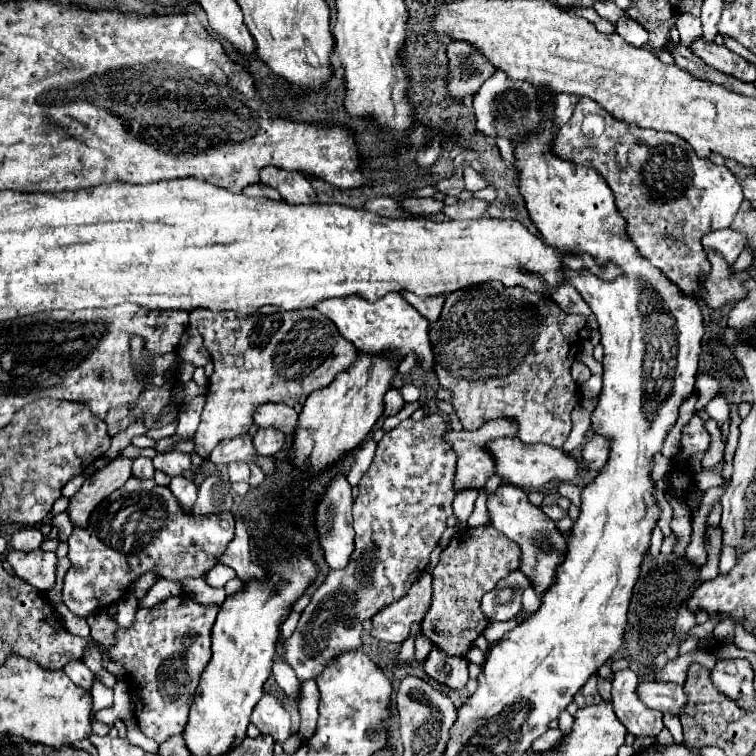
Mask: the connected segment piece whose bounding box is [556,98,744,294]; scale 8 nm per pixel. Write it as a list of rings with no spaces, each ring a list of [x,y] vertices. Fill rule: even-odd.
[[[580,98],[578,106],[574,108],[574,116],[558,130],[556,150],[566,160],[594,168],[606,180],[606,184],[614,192],[616,208],[620,216],[626,220],[626,232],[646,260],[658,266],[658,270],[670,282],[684,288],[686,293],[692,294],[702,290],[698,278],[710,271],[711,264],[704,249],[700,249],[702,246],[700,240],[708,232],[728,228],[744,200],[740,184],[726,166],[716,166],[710,160],[698,158],[692,146],[684,138],[678,138],[676,134],[656,132],[640,126],[628,126],[626,122],[616,122],[616,118],[612,118],[604,108],[600,108],[590,98]],[[588,114],[600,114],[604,118],[604,132],[600,136],[584,136],[582,120]]]

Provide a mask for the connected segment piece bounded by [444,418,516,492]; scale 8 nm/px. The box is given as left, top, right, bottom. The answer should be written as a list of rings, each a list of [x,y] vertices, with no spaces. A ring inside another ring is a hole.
[[[500,418],[500,420],[490,420],[486,422],[482,428],[474,430],[474,432],[456,432],[456,430],[446,430],[444,438],[446,442],[452,446],[452,450],[456,452],[458,460],[456,460],[456,474],[454,474],[454,492],[460,492],[460,490],[466,490],[466,488],[472,488],[472,490],[478,490],[484,486],[484,482],[494,474],[494,462],[490,458],[490,454],[484,450],[484,444],[488,440],[494,440],[494,438],[502,438],[502,436],[514,436],[516,432],[516,422],[510,422],[506,418]]]

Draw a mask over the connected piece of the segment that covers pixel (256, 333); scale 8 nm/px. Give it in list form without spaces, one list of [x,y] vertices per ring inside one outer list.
[[[274,306],[260,308],[252,314],[238,314],[238,312],[210,312],[210,310],[192,310],[190,312],[190,326],[198,328],[204,338],[204,346],[212,356],[214,374],[208,382],[208,398],[202,412],[202,422],[194,436],[194,452],[200,454],[204,460],[210,458],[212,450],[226,438],[234,438],[246,434],[252,426],[252,414],[260,404],[266,402],[280,402],[280,404],[304,404],[304,400],[318,388],[326,388],[340,372],[346,372],[356,356],[358,350],[340,336],[336,326],[322,316],[316,308],[308,310],[280,310]]]

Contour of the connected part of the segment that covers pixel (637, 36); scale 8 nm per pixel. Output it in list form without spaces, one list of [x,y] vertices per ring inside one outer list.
[[[620,18],[620,22],[618,22],[618,34],[626,40],[626,42],[630,42],[632,46],[646,46],[646,42],[648,42],[648,32],[640,26],[640,24],[636,24],[634,20],[626,20],[626,18]]]

